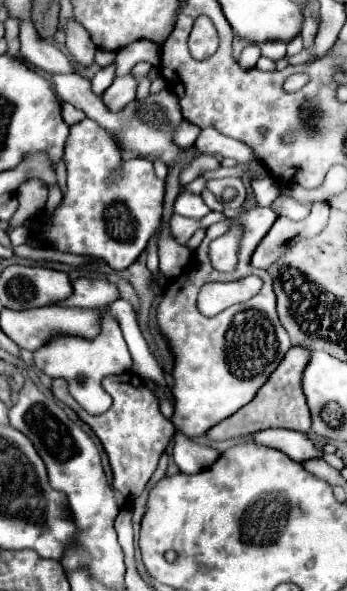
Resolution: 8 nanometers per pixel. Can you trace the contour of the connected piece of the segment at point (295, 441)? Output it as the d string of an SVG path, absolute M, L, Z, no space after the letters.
M261 430L257 434L251 436L251 440L259 446L267 446L267 448L275 448L283 454L287 454L291 460L295 462L303 462L303 460L309 460L309 458L315 458L315 456L323 456L323 452L317 452L313 442L301 434L301 432L295 432L295 430Z

